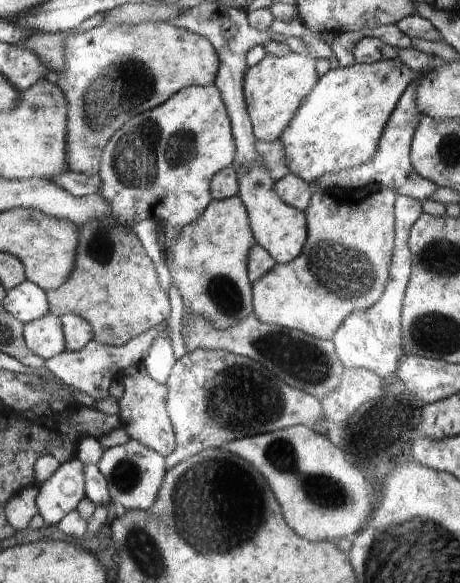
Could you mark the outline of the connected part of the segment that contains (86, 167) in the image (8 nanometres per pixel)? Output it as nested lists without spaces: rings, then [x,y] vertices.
[[[105,21],[99,27],[83,31],[75,35],[68,46],[68,69],[61,73],[59,84],[67,93],[70,100],[70,138],[69,138],[69,156],[70,169],[75,172],[83,173],[85,176],[93,176],[101,173],[102,155],[105,153],[107,143],[124,126],[127,121],[138,114],[143,114],[148,110],[153,110],[155,107],[162,106],[168,102],[180,90],[184,90],[190,86],[211,86],[217,82],[218,71],[221,69],[221,57],[218,55],[217,49],[211,44],[211,41],[206,36],[198,35],[197,33],[188,31],[187,29],[176,27],[171,22],[148,22],[139,23],[138,25],[119,24],[115,25],[113,21]]]

